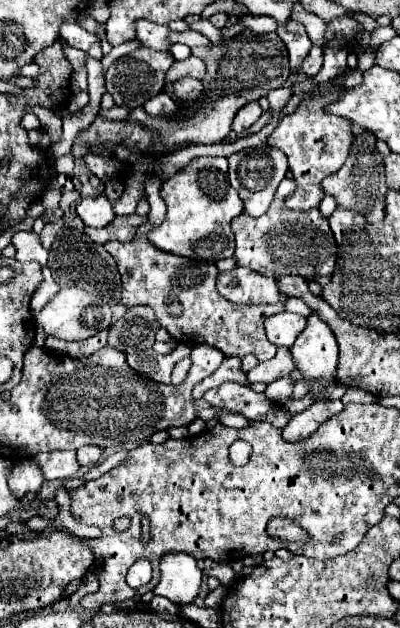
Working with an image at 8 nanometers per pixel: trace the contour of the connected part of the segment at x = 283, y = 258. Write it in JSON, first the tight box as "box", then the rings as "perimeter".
{"box":[232,179,336,281],"perimeter":[[[284,179],[278,185],[270,209],[262,217],[248,217],[246,213],[232,219],[232,231],[236,235],[234,259],[236,267],[248,267],[272,279],[284,275],[300,275],[308,281],[330,275],[336,265],[336,241],[330,231],[328,219],[318,209],[288,211],[284,199],[294,191],[294,179]]]}

